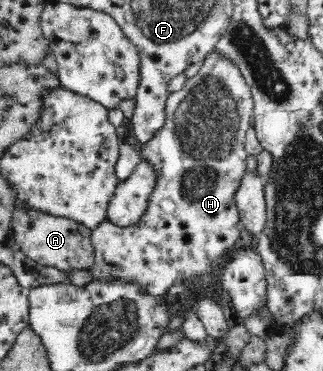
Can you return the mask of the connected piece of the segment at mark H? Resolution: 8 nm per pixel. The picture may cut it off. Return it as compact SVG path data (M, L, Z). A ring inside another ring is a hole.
M217 47L213 48L212 51L209 51L205 55L201 70L196 75L193 75L193 77L187 79L185 85L183 85L183 89L181 91L173 91L173 93L168 95L166 101L166 125L156 133L156 136L149 141L142 151L142 155L150 159L151 163L153 163L160 173L159 187L155 191L155 197L153 197L153 201L148 209L148 214L142 219L140 226L135 226L134 228L120 228L113 225L107 219L92 231L92 242L96 253L91 268L95 279L107 279L107 275L122 277L122 279L127 279L128 277L128 279L132 279L135 283L140 283L144 289L148 289L151 293L161 295L169 287L173 287L177 283L182 283L185 279L203 279L203 277L211 279L211 277L215 277L219 273L219 269L224 269L224 265L227 263L227 257L233 251L231 247L235 247L237 241L241 239L241 228L243 227L239 227L239 223L242 223L242 221L241 217L239 217L240 213L235 199L243 177L247 173L247 155L249 153L244 143L247 129L252 127L251 121L253 121L253 114L254 101L252 90L247 84L243 72L241 72L241 67L237 66L229 56L225 56L221 52L221 49Z

